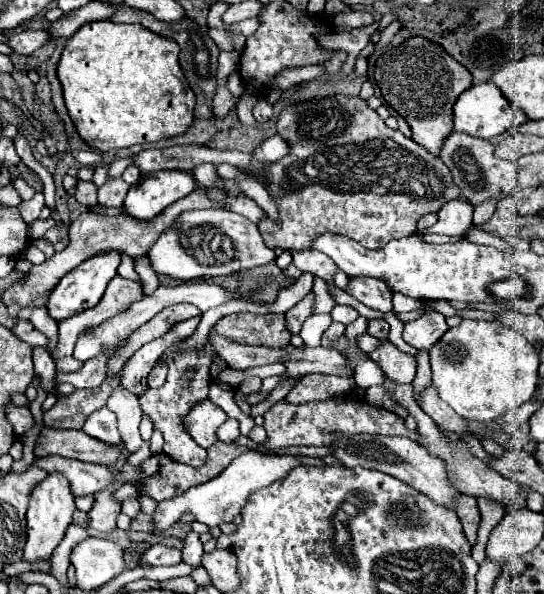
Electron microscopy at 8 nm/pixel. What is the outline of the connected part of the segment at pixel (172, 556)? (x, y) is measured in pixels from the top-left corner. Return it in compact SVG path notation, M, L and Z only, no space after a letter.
M155 543L141 559L149 565L177 565L181 563L181 551L163 543Z

